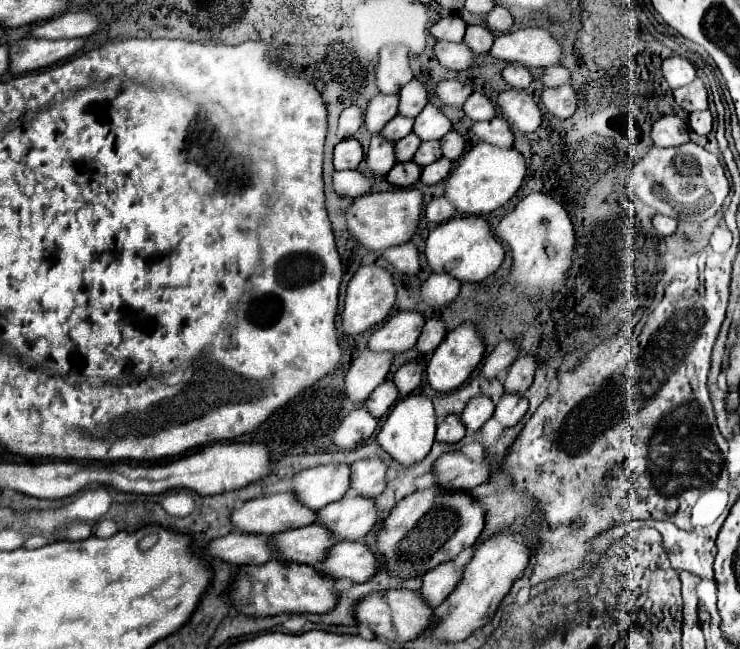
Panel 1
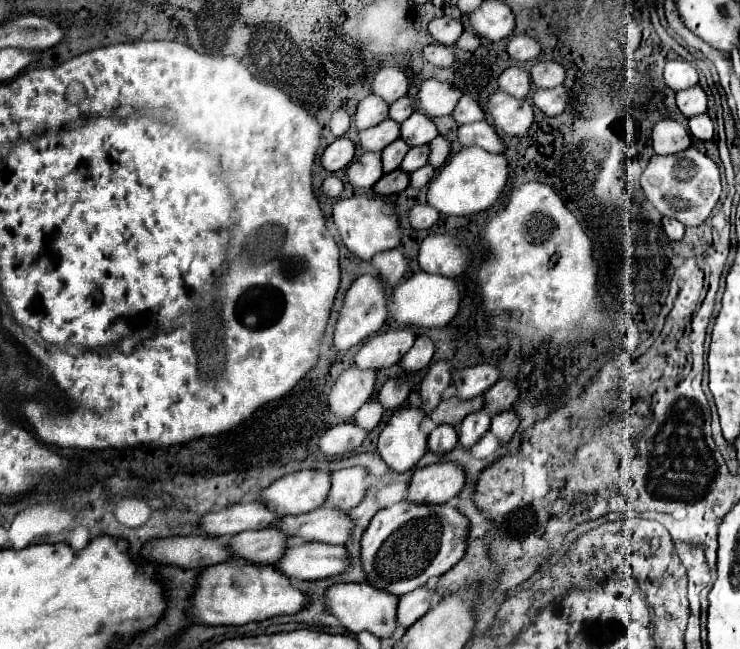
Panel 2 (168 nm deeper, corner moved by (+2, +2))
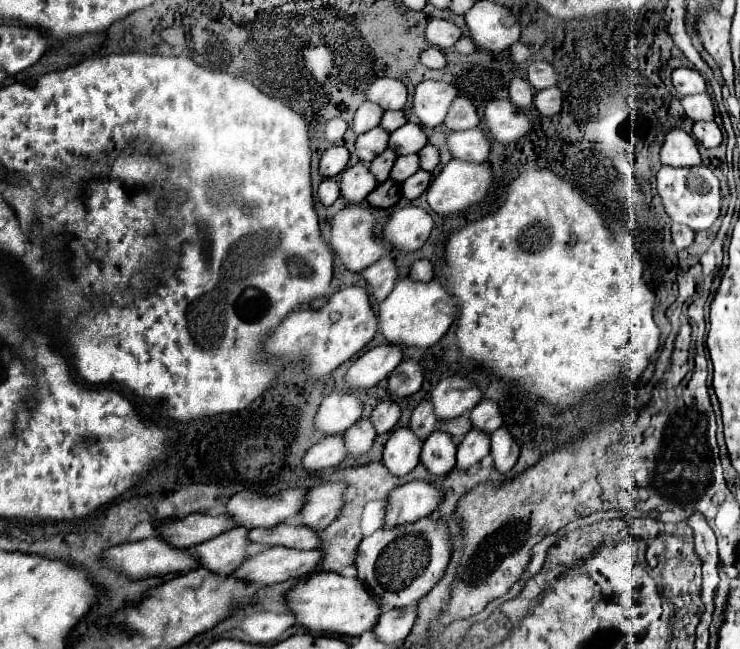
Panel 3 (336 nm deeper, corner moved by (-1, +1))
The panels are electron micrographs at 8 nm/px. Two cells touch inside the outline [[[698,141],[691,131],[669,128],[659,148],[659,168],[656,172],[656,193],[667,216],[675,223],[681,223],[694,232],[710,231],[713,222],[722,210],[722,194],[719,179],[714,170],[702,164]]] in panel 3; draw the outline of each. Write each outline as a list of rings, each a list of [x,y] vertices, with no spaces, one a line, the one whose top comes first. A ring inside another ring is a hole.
[[[669,128],[659,148],[659,164],[670,167],[694,167],[702,164],[698,141],[691,131]]]
[[[659,164],[655,184],[658,201],[662,202],[672,222],[690,227],[694,232],[705,232],[710,231],[713,222],[719,218],[722,194],[719,179],[710,167],[703,164],[694,167],[670,167]]]

